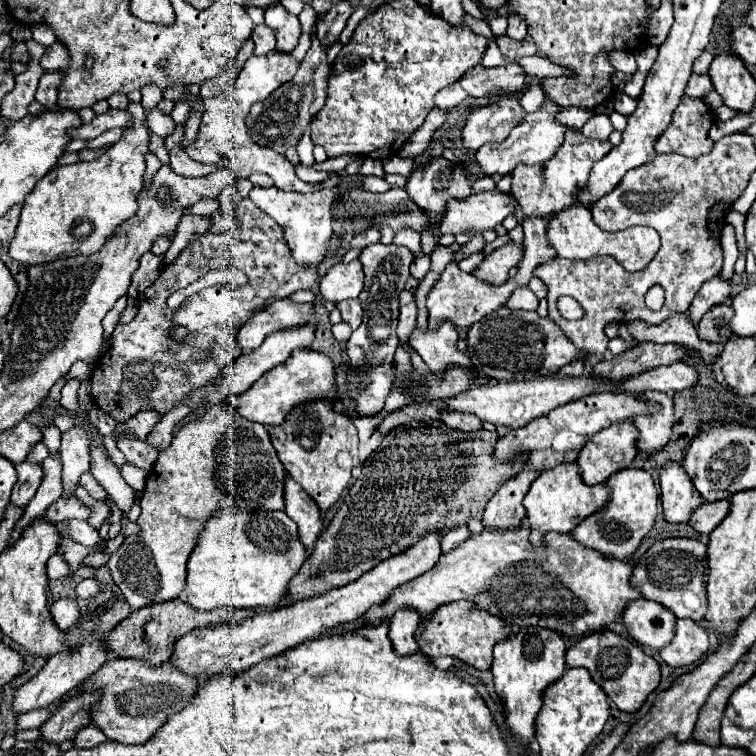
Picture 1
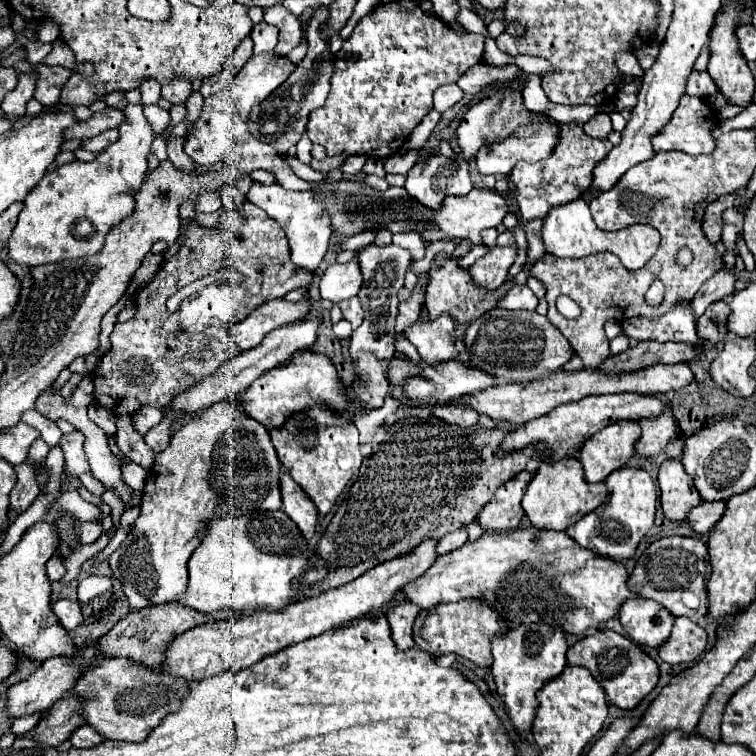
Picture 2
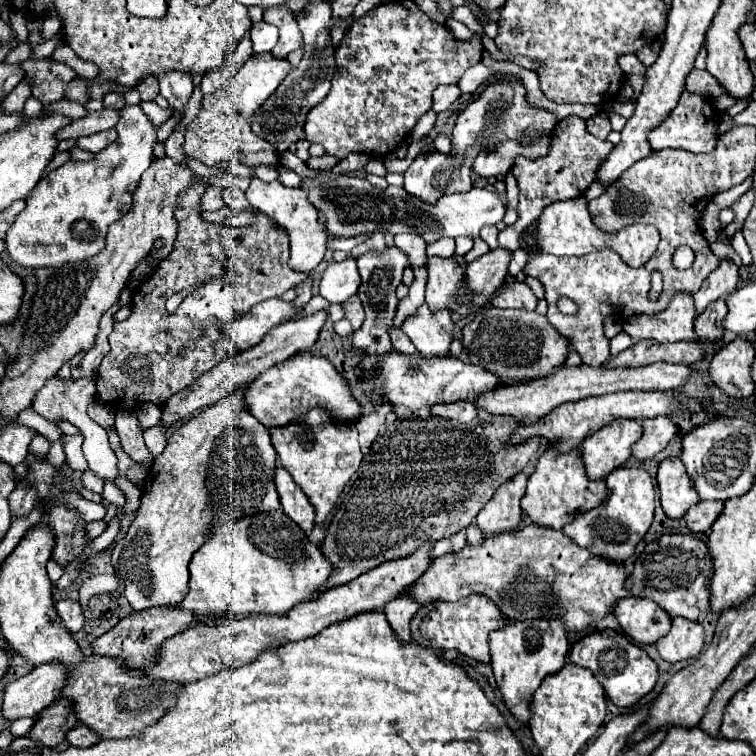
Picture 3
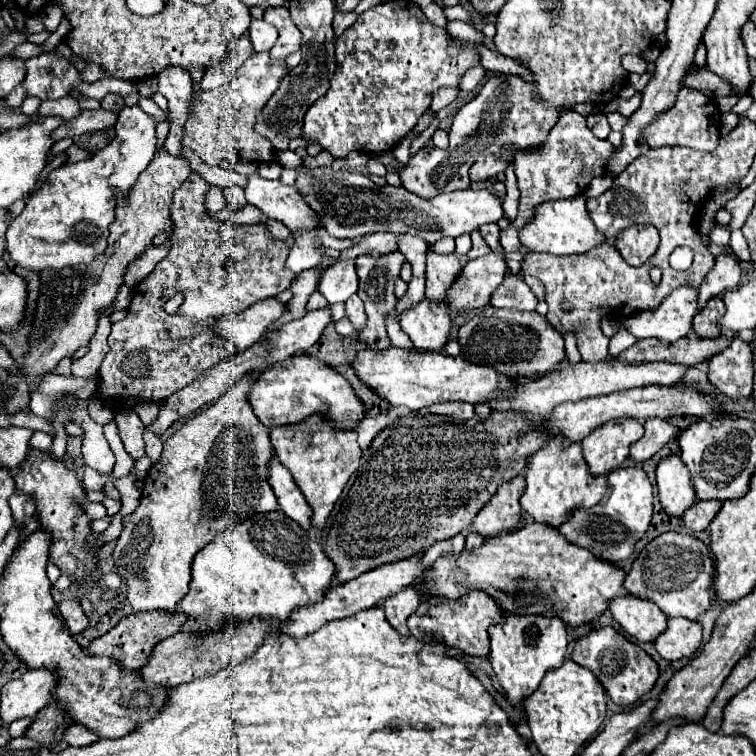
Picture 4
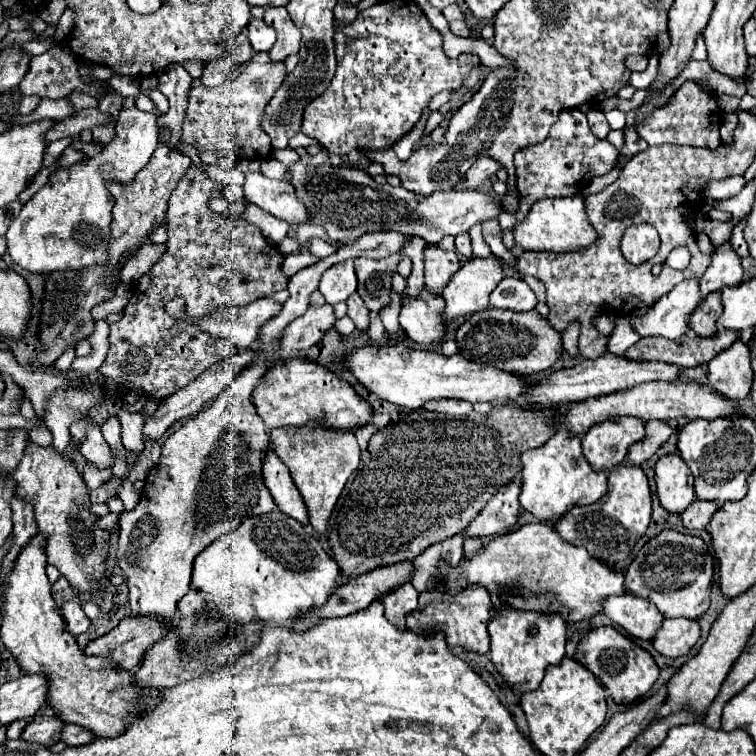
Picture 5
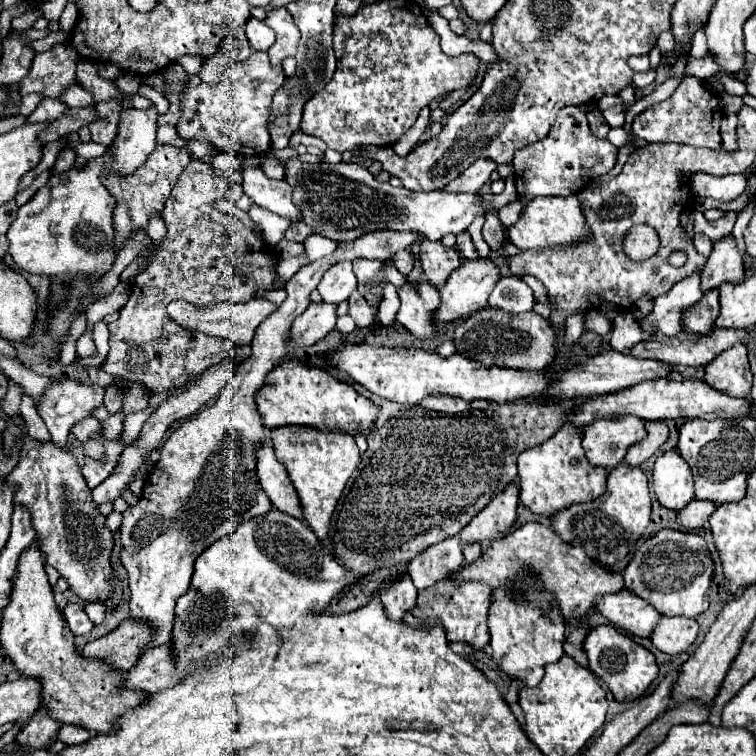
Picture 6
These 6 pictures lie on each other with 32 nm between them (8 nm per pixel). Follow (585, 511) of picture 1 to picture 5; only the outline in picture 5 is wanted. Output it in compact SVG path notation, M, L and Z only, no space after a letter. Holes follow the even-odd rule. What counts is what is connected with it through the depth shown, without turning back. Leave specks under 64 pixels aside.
M558 428L558 432L540 448L522 454L522 494L520 504L524 510L532 512L538 520L558 520L572 506L586 506L600 500L606 486L606 472L596 472L588 466L580 438L572 438L568 430Z

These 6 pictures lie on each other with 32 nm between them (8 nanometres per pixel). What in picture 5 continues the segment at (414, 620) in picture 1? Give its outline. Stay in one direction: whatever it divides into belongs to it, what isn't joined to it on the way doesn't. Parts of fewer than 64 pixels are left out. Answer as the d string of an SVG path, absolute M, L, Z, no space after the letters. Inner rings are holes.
M412 582L400 584L396 590L388 592L382 596L382 604L386 608L386 618L394 622L396 626L404 628L406 626L406 614L416 610L418 606L418 592L412 586Z

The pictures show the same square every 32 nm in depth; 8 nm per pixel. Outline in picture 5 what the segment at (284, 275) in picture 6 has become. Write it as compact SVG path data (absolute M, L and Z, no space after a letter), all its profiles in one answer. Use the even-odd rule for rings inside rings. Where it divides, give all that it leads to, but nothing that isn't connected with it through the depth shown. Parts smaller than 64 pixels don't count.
M304 244L298 254L290 254L290 256L284 258L280 270L282 270L282 274L286 274L286 276L290 278L290 276L294 276L298 270L302 270L302 268L314 264L314 262L316 262L316 258L310 256L310 252L308 252L308 248L306 248L306 244Z

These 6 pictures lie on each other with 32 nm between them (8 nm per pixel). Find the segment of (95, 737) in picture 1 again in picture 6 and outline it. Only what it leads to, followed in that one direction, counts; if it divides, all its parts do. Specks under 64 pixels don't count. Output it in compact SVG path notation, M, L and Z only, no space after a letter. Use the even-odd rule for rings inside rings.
M62 724L60 732L58 732L58 740L62 740L66 746L68 744L82 744L90 738L90 730L82 728L82 726L74 726L74 724Z

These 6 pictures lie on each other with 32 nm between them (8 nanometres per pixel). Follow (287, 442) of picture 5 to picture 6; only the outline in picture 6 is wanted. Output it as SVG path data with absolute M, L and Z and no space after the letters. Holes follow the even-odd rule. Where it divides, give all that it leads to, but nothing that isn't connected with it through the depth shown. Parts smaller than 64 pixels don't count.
M282 426L272 430L272 444L276 458L286 466L290 482L296 488L304 522L314 530L318 540L324 542L338 498L360 464L354 438L342 432L318 432L308 426Z

